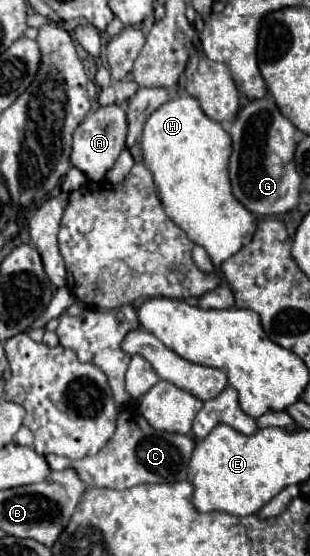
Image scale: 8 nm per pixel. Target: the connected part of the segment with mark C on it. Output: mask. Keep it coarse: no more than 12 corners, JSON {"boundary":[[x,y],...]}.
{"boundary":[[119,416],[95,456],[47,456],[87,486],[179,482],[195,440]]}

